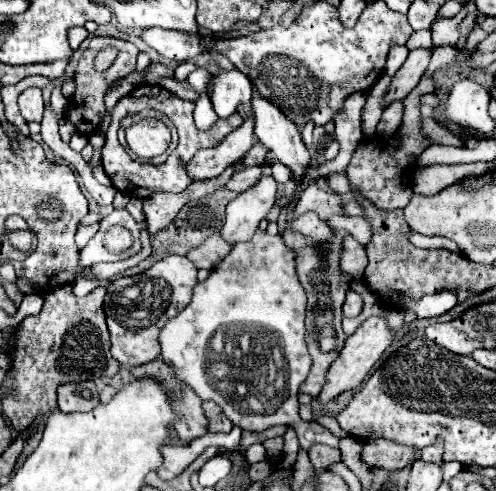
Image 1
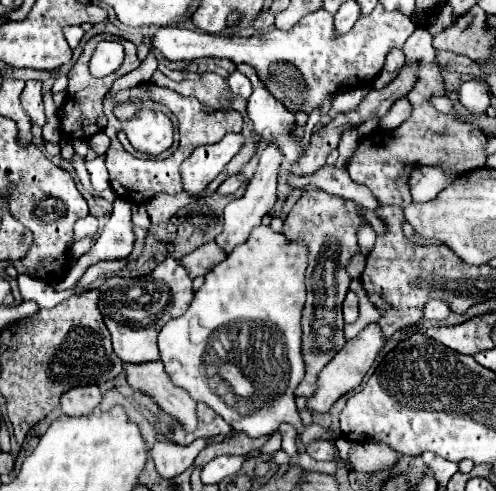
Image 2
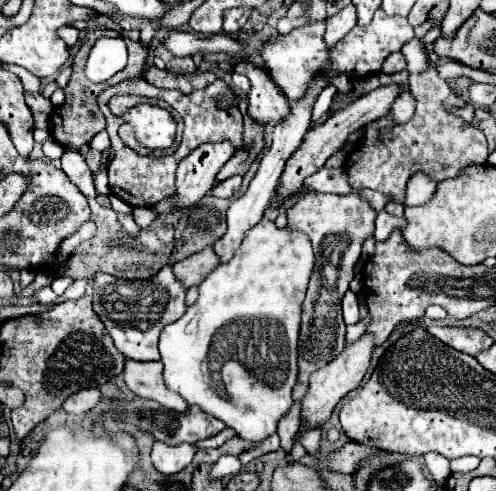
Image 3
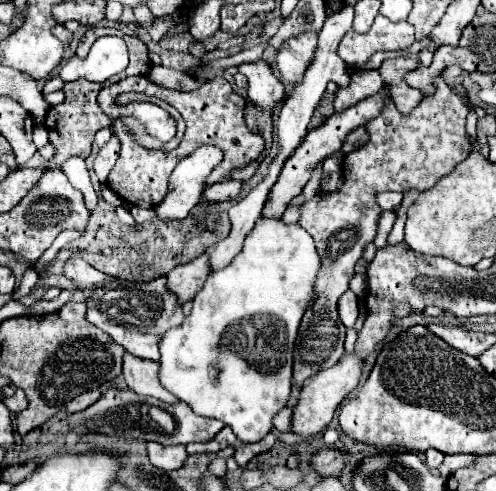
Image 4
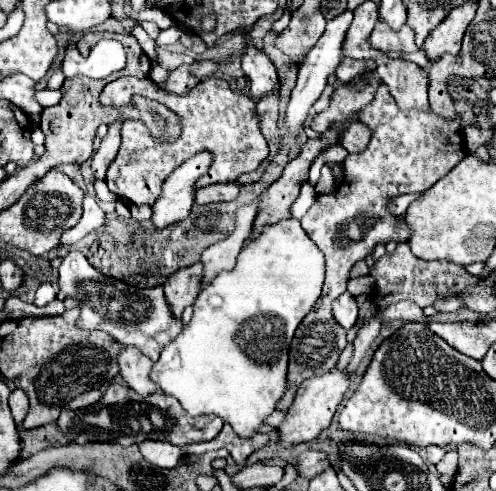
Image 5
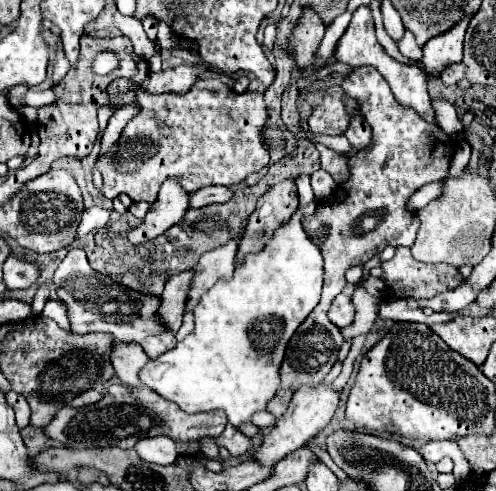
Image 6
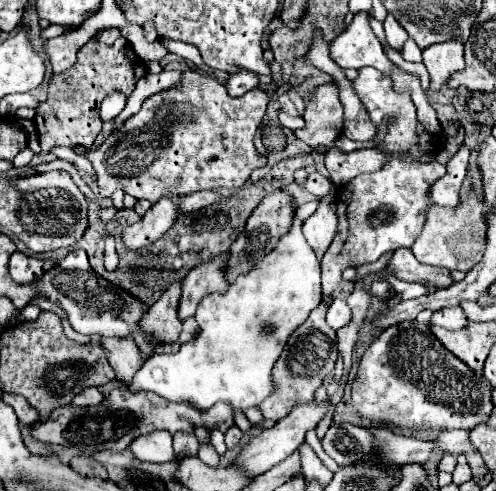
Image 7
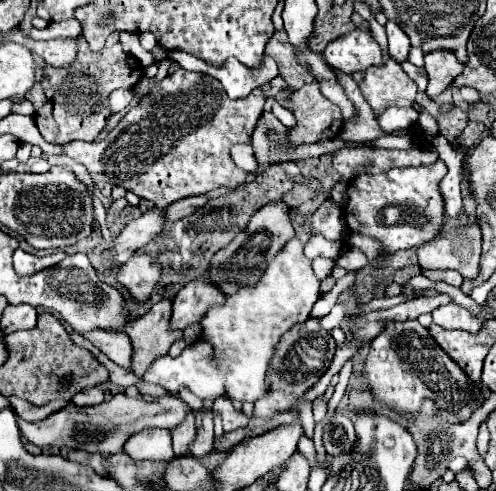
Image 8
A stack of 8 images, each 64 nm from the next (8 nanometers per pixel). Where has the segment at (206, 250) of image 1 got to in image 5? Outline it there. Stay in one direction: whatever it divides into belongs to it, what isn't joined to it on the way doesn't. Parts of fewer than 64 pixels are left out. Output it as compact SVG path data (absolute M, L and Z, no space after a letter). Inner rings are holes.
M200 262L168 276L168 280L164 284L164 296L170 304L174 318L180 318L184 308L194 304L194 300L200 292L200 280L202 280L202 264Z

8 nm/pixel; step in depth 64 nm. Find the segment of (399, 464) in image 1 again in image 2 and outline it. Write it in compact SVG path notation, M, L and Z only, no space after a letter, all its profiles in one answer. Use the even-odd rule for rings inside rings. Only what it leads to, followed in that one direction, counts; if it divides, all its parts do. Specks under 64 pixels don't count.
M352 444L348 462L354 472L374 472L394 466L402 456L386 444Z

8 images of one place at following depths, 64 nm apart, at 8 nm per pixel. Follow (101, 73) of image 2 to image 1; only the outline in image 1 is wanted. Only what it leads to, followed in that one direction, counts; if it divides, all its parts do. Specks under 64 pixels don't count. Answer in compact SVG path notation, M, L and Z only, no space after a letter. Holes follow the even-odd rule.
M102 48L100 54L96 56L96 70L100 70L100 72L108 70L108 68L114 64L116 54L118 54L116 48Z

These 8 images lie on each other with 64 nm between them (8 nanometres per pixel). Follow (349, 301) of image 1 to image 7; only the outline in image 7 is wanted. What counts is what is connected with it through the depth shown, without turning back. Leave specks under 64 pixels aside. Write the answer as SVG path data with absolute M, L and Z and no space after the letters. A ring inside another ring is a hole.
M336 298L334 304L328 308L328 314L326 314L326 322L328 322L328 326L334 328L334 330L338 330L338 328L346 326L346 324L350 322L350 318L352 318L352 312L350 312L346 300Z

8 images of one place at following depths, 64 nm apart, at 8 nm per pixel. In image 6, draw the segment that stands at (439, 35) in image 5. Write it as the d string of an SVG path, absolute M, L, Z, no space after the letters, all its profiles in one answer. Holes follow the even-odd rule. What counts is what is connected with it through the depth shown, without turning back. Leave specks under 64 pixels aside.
M464 18L452 32L446 32L444 36L436 36L436 40L430 40L424 46L424 58L422 64L426 66L426 72L430 76L440 76L444 68L450 64L460 64L462 62L462 42L464 42L464 32L468 26L470 18Z

